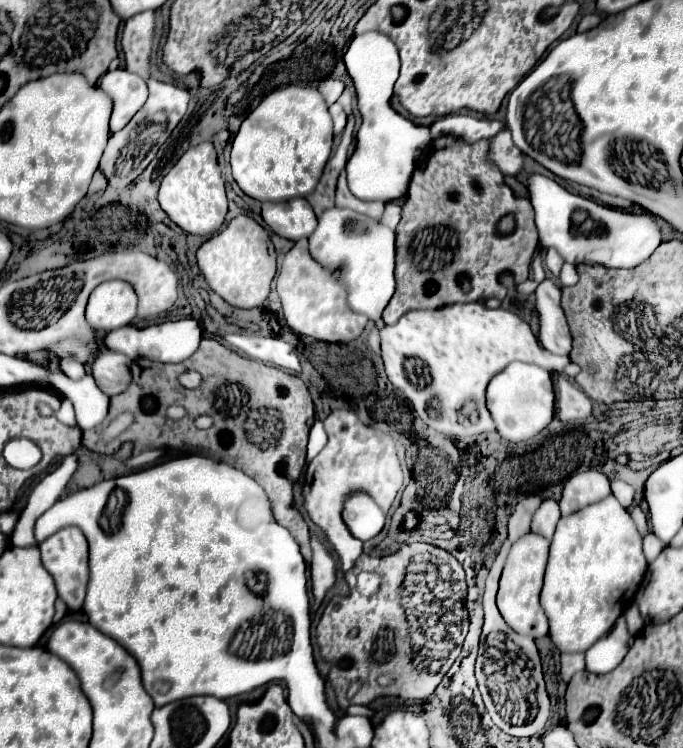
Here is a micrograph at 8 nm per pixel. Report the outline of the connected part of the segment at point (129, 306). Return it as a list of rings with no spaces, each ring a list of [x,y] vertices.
[[[111,280],[99,284],[87,304],[87,322],[99,332],[111,332],[131,324],[137,314],[137,296],[131,284]]]

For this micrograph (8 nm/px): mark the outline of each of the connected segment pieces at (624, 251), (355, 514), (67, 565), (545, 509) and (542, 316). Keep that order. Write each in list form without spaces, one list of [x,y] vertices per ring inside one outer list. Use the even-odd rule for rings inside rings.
[[[533,174],[533,190],[541,190],[541,246],[555,248],[565,258],[565,262],[573,266],[601,264],[605,268],[635,268],[645,262],[661,242],[661,228],[651,214],[629,214],[623,210],[601,206],[589,198],[567,192],[555,180],[541,174]],[[595,220],[599,220],[599,224]],[[571,230],[583,236],[575,236]],[[591,232],[603,234],[595,236]]]
[[[353,492],[347,496],[341,516],[349,532],[363,542],[375,538],[385,524],[385,514],[365,492]]]
[[[63,528],[45,542],[39,544],[41,550],[41,562],[45,570],[53,576],[55,586],[57,586],[57,596],[67,604],[69,610],[79,610],[85,598],[85,588],[87,588],[87,578],[89,578],[89,568],[87,568],[87,540],[79,528]]]
[[[545,500],[545,502],[539,506],[539,510],[535,512],[535,516],[533,516],[531,532],[539,534],[539,536],[545,536],[547,540],[551,540],[559,518],[561,518],[561,514],[559,514],[559,504],[557,504],[555,500]]]
[[[543,280],[537,286],[535,296],[535,310],[539,314],[539,344],[551,354],[567,356],[571,352],[571,334],[559,304],[561,288],[557,288],[551,280]]]

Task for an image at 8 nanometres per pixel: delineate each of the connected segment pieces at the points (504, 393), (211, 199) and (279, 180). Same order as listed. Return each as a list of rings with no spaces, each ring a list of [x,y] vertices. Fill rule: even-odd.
[[[511,362],[503,372],[499,372],[487,388],[487,408],[497,424],[497,432],[509,442],[523,442],[539,434],[553,420],[555,414],[555,394],[551,384],[551,374],[535,364]]]
[[[201,142],[197,146],[191,146],[179,158],[179,162],[171,168],[171,172],[161,182],[159,204],[167,212],[167,216],[181,230],[189,234],[211,236],[223,226],[227,214],[225,182],[221,178],[221,168],[217,164],[217,154],[211,142]]]
[[[303,86],[277,88],[243,120],[233,140],[233,178],[247,196],[259,202],[305,198],[320,181],[331,154],[333,137],[333,122],[319,90]]]

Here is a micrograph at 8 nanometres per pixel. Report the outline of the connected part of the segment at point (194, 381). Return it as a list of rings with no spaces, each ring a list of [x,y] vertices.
[[[187,371],[179,377],[179,383],[184,388],[197,388],[201,382],[201,376],[196,371]]]

